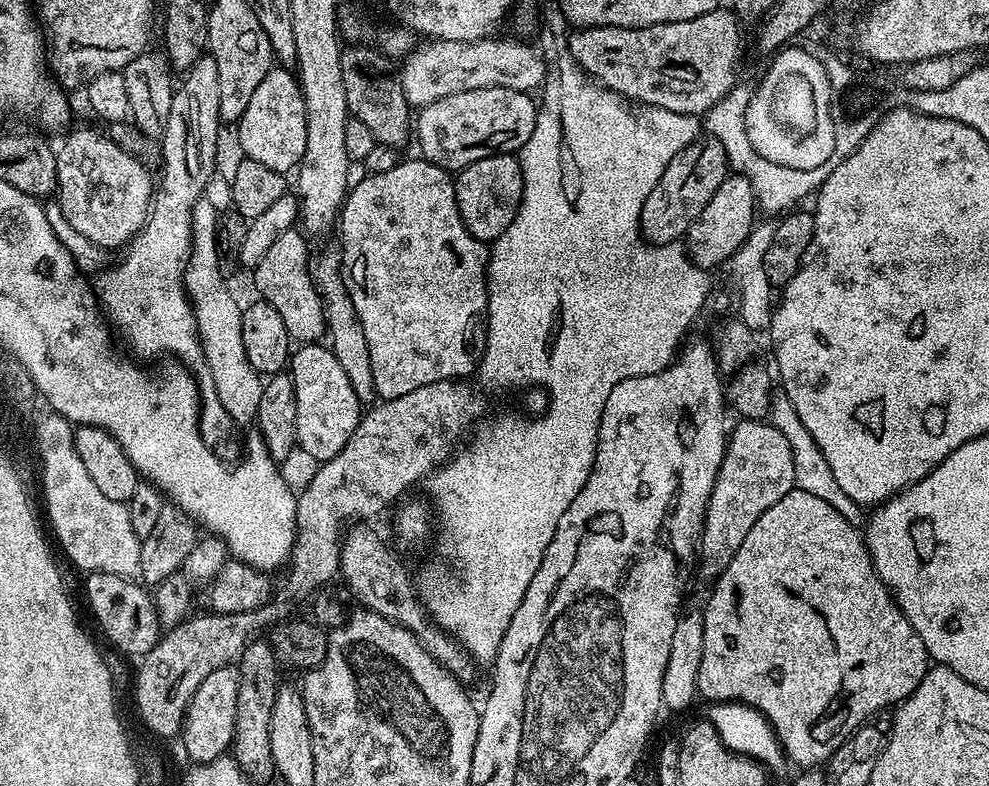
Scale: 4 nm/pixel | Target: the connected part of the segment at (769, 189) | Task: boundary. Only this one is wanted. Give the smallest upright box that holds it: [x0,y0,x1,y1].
[704,80,836,216]

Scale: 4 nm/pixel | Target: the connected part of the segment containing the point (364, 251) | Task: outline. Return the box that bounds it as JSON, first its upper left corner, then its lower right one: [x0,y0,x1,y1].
[338,158,489,400]

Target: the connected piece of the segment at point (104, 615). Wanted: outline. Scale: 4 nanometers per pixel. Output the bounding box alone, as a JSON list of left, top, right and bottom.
[84,572,162,658]

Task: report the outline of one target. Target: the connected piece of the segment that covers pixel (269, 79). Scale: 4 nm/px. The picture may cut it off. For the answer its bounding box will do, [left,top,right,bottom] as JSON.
[235,66,308,174]

